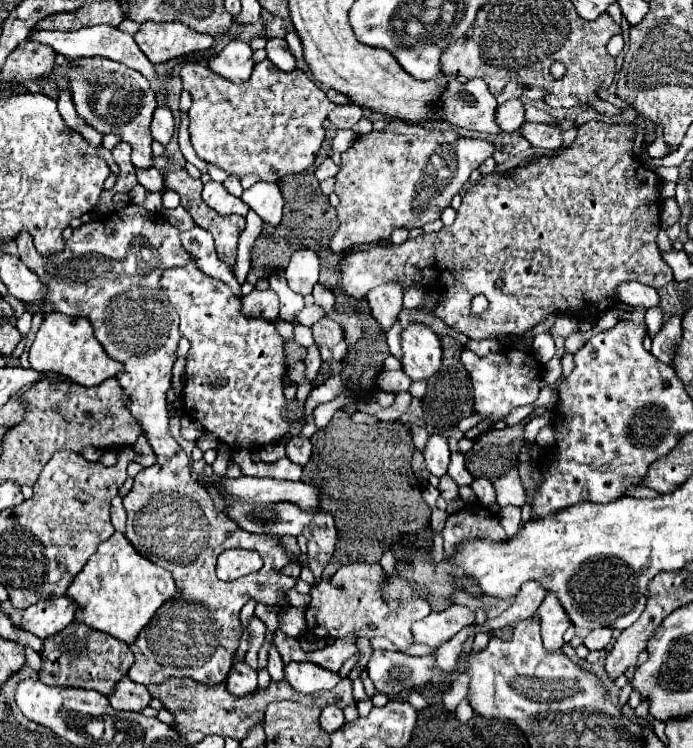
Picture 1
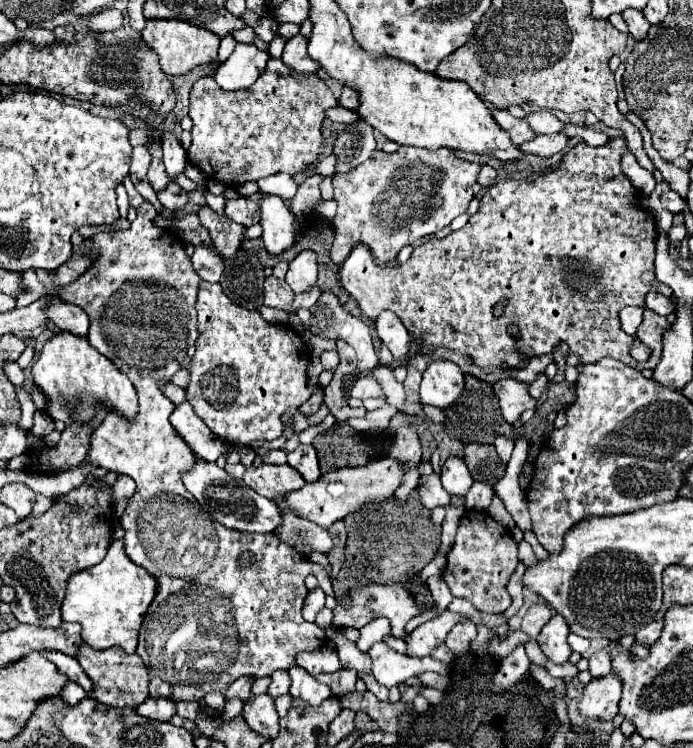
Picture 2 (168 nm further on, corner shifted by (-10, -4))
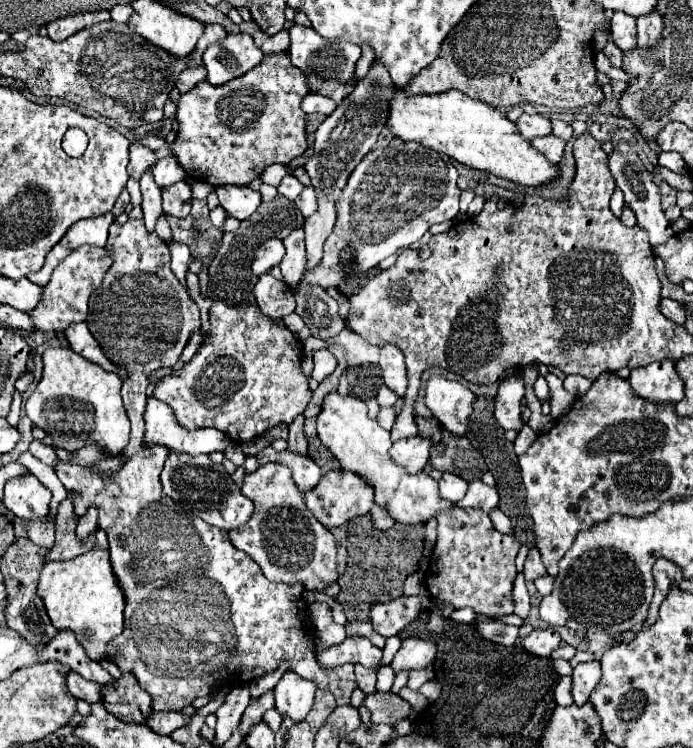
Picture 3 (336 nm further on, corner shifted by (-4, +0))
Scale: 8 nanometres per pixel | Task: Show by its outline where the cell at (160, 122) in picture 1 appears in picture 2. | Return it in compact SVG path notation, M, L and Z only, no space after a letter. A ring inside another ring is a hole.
M166 133L164 141L162 141L162 151L164 151L166 175L168 175L170 179L174 179L176 175L182 175L188 159L186 159L184 147L180 145L180 141L178 141L172 133Z

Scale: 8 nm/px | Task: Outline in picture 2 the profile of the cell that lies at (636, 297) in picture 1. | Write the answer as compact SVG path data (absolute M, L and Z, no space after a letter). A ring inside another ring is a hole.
M650 293L650 295L646 295L646 309L654 311L654 313L658 313L658 315L664 315L664 317L676 311L672 299L668 299L668 297L660 295L660 293Z

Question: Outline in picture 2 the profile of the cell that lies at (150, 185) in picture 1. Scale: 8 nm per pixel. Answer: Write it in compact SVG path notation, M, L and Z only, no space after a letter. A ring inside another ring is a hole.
M168 183L168 187L158 193L158 199L166 209L180 211L188 203L188 193L178 183Z

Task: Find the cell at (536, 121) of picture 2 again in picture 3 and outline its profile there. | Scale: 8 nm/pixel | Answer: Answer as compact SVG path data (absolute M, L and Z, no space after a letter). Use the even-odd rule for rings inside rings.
M552 119L552 135L568 141L572 137L572 127L560 119Z

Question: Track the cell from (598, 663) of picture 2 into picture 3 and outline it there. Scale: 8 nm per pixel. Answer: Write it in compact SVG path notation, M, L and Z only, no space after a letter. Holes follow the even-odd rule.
M586 661L586 663L580 663L574 673L572 673L572 679L574 679L574 687L572 687L572 697L576 701L576 705L588 701L592 689L598 685L600 681L600 663L598 661Z

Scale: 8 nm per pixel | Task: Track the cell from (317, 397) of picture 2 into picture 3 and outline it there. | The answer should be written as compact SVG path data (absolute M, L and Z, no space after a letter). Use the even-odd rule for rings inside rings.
M298 415L294 423L290 425L290 435L288 435L288 449L296 453L306 453L308 441L304 435L304 415Z

